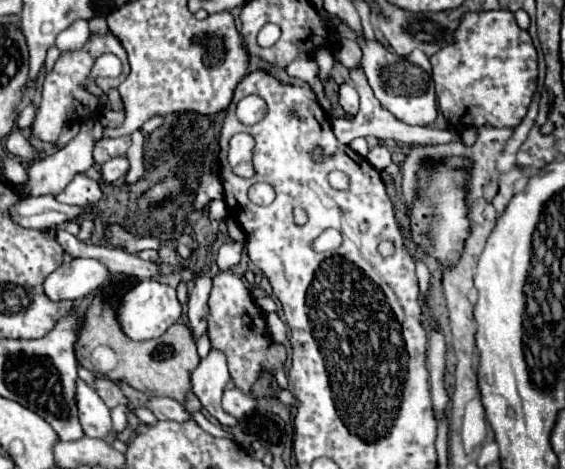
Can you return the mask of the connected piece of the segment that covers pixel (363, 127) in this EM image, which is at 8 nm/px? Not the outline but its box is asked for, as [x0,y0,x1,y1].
[333,67,461,145]

